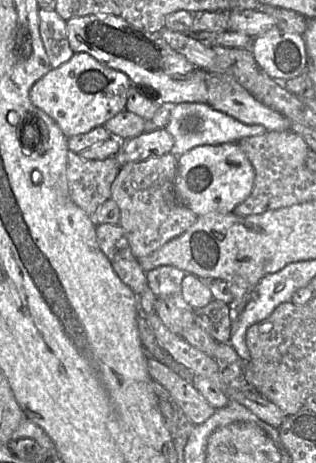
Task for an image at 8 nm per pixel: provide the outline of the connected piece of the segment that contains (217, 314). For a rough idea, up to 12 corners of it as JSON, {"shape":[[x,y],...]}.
{"shape":[[213,299],[195,308],[195,323],[230,342],[230,307]]}

